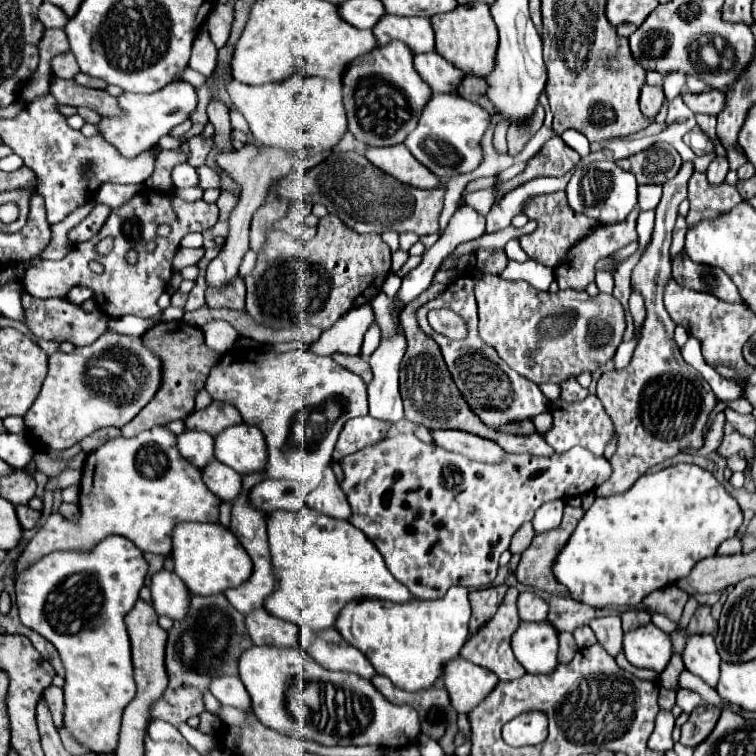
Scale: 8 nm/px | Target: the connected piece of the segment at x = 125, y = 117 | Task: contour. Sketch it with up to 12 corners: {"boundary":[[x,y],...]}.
{"boundary":[[188,82],[118,96],[98,134],[126,158],[158,144],[196,108]]}

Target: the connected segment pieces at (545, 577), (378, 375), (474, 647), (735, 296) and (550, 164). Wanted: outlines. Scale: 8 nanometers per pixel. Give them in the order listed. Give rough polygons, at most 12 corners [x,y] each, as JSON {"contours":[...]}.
{"contours":[[[566,506],[562,524],[522,554],[518,582],[568,594],[550,564],[582,516]],[[372,300],[382,342],[370,356],[368,414],[402,420],[398,368],[406,338],[392,322],[392,300]],[[517,588],[462,646],[462,658],[500,680],[526,674],[512,654],[520,621]],[[682,250],[672,258],[680,286],[714,294],[724,302],[742,302],[722,268],[694,264]],[[560,136],[528,162],[522,174],[502,184],[500,196],[538,176],[562,176],[578,152]]]}

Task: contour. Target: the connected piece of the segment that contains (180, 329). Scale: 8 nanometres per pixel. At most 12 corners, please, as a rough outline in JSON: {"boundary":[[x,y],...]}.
{"boundary":[[158,322],[142,338],[162,360],[162,386],[120,428],[132,438],[184,420],[222,358],[202,330]]}

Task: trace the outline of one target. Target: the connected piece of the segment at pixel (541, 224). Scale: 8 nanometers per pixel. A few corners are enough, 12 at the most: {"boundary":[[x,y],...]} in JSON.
{"boundary":[[562,190],[530,198],[536,230],[520,238],[530,260],[556,266],[596,220]]}

